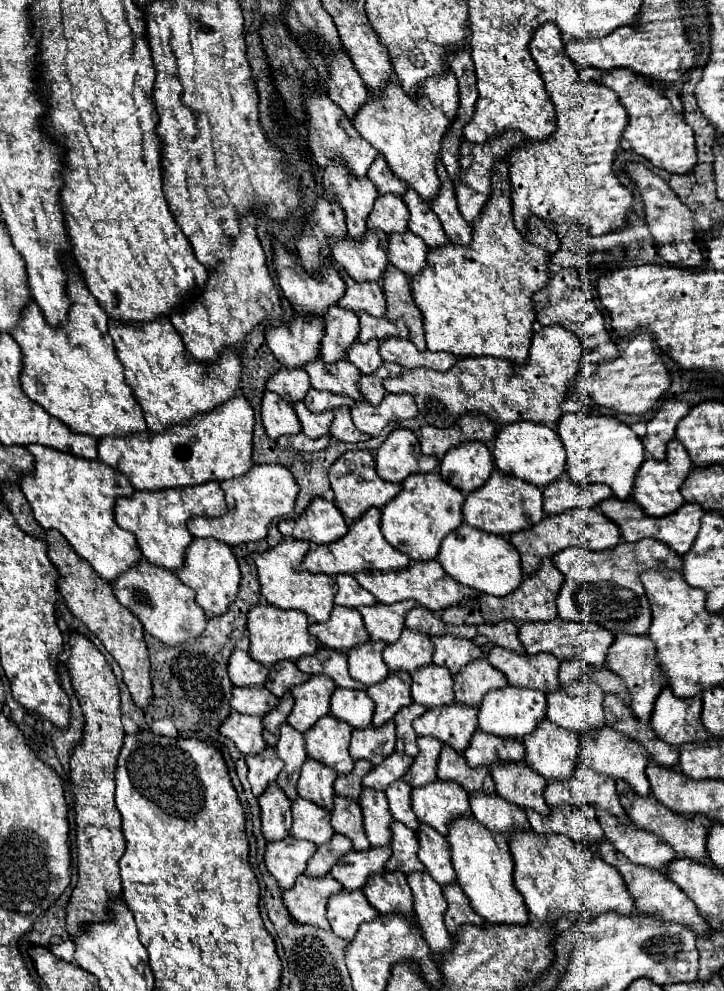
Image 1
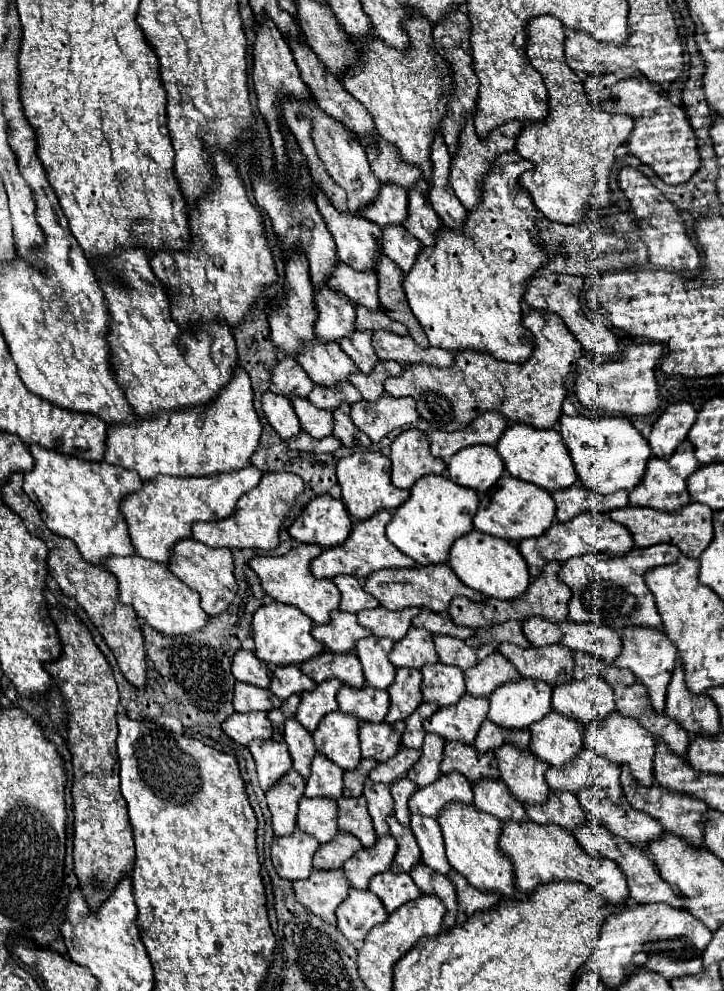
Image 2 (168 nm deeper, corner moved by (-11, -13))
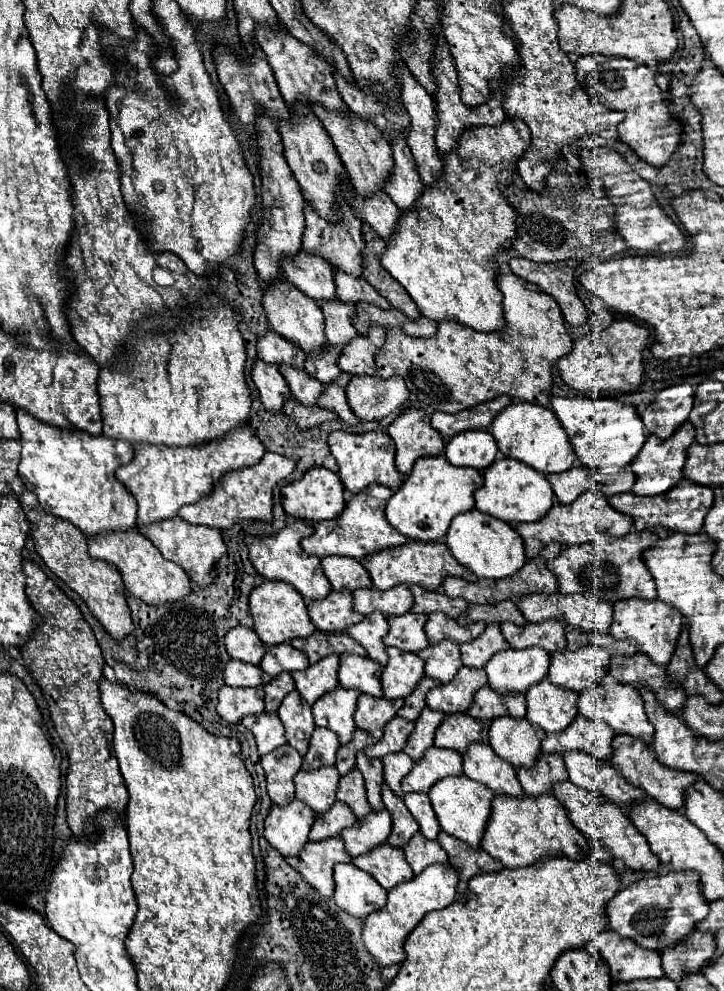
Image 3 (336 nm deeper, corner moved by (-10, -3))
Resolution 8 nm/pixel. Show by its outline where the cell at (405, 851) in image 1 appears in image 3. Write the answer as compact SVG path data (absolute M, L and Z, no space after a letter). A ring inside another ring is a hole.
M382 783L382 801L392 815L392 833L388 837L388 843L394 847L404 847L410 841L410 837L418 831L418 823L406 809L404 801L398 795L394 795L394 791L386 783Z

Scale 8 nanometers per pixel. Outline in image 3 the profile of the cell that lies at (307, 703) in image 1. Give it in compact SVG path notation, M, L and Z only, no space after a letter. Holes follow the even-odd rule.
M328 655L304 671L292 673L296 691L312 705L324 693L338 685L338 655Z

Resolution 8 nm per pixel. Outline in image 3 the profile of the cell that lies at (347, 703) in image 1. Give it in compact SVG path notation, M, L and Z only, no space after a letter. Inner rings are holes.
M342 655L338 679L340 685L346 689L358 689L362 693L382 697L382 685L380 685L382 669L384 667L380 663L374 663L370 657Z

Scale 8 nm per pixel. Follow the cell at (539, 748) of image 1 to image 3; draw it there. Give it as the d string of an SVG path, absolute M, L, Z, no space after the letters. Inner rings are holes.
M548 677L526 691L526 719L546 733L558 733L578 715L578 693L552 685Z

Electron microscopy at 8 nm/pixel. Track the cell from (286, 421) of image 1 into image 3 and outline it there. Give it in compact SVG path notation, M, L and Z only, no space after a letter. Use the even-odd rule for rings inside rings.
M256 359L254 367L252 367L252 381L258 387L260 399L268 411L282 409L286 397L290 395L290 389L276 365Z

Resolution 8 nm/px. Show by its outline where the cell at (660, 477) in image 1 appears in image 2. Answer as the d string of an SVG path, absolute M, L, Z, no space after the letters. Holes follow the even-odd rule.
M685 440L673 453L671 461L651 459L649 467L643 475L643 481L639 483L639 487L635 491L629 493L629 503L633 507L651 507L651 509L657 509L657 511L667 511L667 513L673 513L673 511L687 507L691 503L689 493L687 493L687 479L699 469L699 463L695 461L693 449L693 445Z

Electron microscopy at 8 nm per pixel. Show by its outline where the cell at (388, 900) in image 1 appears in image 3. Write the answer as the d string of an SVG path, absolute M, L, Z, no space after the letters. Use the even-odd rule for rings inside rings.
M382 843L372 851L354 857L352 863L362 871L368 871L370 875L374 875L374 879L384 889L392 889L398 883L410 881L414 877L410 865L404 859L404 851L398 847L390 847L388 843Z

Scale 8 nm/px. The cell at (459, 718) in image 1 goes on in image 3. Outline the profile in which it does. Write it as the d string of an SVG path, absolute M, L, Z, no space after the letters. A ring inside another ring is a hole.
M462 665L450 683L438 685L426 693L426 703L430 709L442 711L444 715L466 713L472 703L472 693L476 693L478 687L484 685L486 685L484 669Z

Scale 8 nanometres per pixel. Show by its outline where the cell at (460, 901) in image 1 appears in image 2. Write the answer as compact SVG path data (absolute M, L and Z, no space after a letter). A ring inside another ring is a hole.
M451 871L449 873L449 879L451 879L451 883L457 889L457 903L459 903L457 923L459 925L467 923L467 919L471 915L475 915L475 913L491 911L491 909L497 907L497 903L499 903L499 897L497 895L491 895L491 893L485 893L485 891L479 891L475 887L471 887L467 883L467 879L461 877L457 871Z

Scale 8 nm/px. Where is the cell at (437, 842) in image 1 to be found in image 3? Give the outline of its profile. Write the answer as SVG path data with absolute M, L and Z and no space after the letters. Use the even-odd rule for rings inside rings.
M404 793L404 803L414 815L414 819L420 825L420 831L424 833L426 839L436 839L440 833L440 825L436 819L436 813L432 809L432 803L426 793Z

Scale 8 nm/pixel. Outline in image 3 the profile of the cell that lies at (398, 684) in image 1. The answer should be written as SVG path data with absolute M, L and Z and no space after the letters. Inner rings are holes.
M386 647L386 653L390 659L380 677L382 693L386 699L404 699L422 679L424 659L416 653L404 653L394 647Z

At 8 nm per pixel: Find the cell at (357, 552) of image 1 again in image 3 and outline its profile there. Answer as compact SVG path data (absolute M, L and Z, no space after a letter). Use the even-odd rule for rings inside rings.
M370 485L370 487L366 487L366 491L352 495L350 501L346 503L344 511L336 519L318 521L314 525L314 533L310 537L302 539L302 543L300 543L302 549L320 559L326 555L346 555L346 557L362 559L364 555L370 555L374 551L382 551L382 549L406 543L406 537L402 533L398 533L384 517L384 509L386 509L386 503L392 497L392 493L394 491L384 485Z

